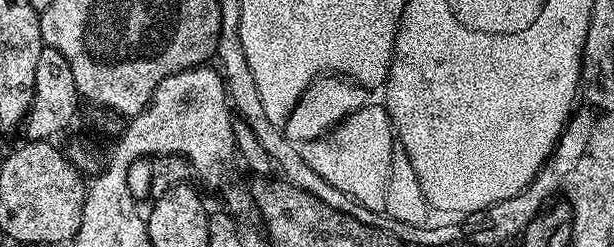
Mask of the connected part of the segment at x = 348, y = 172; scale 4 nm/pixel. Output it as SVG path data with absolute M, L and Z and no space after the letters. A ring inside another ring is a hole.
M366 103L355 113L345 118L343 122L337 124L328 135L302 144L299 150L304 163L309 165L317 176L323 177L329 184L339 189L344 198L355 199L369 211L384 212L392 153L395 148L395 132L389 128L389 119L390 117L382 104Z

